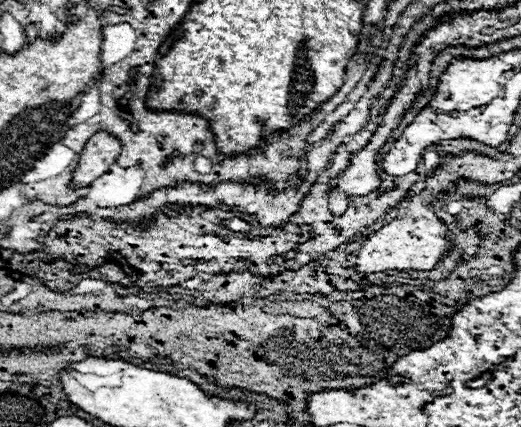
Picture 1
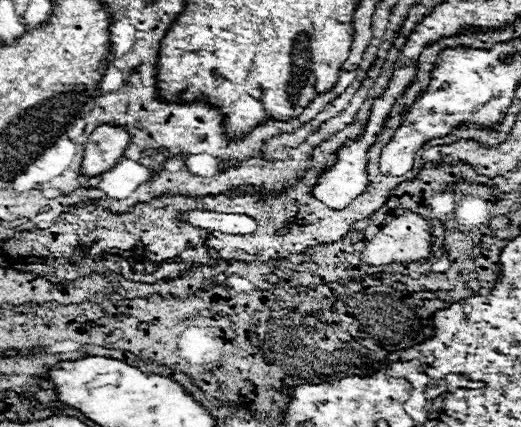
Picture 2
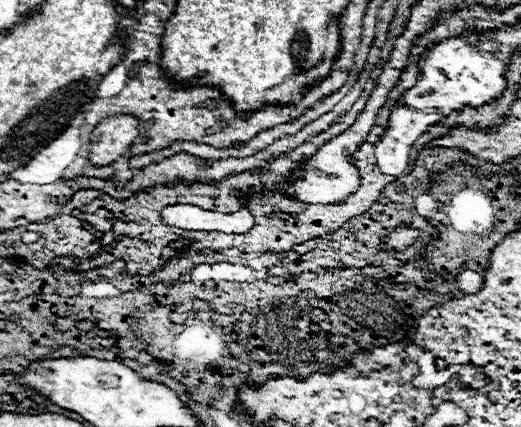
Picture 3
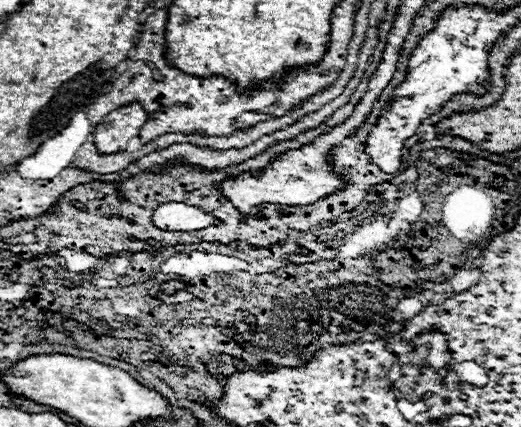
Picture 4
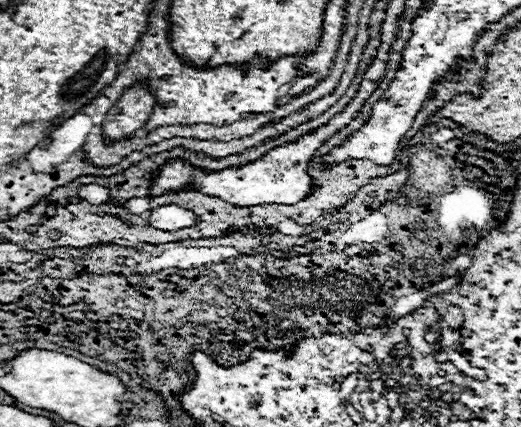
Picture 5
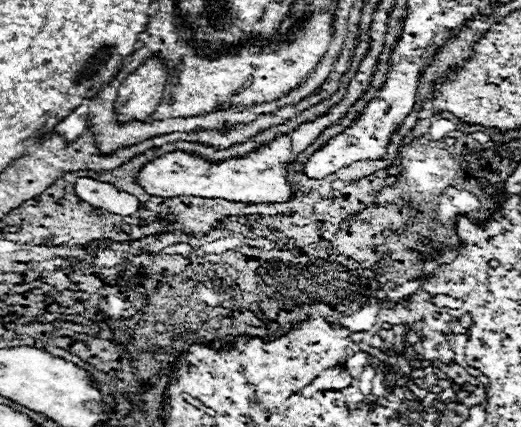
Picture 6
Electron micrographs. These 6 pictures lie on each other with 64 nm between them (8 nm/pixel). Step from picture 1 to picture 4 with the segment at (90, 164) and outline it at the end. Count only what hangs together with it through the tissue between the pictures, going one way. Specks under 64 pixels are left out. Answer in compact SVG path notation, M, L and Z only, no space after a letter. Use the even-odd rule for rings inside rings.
M138 102L112 110L102 124L96 126L94 140L100 152L114 154L118 150L126 150L128 142L138 136L142 124L148 120L148 114Z

